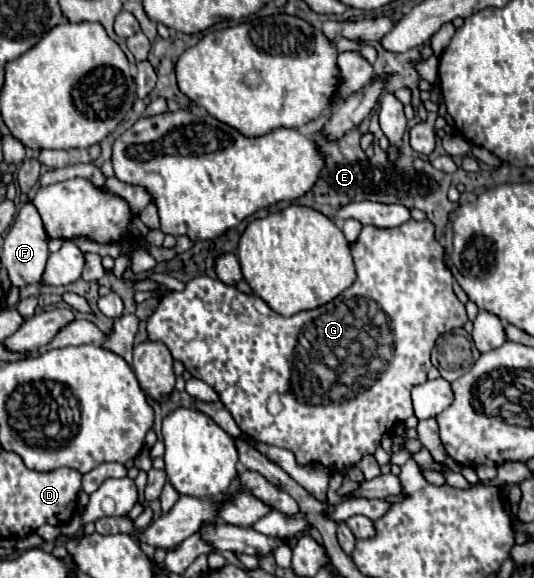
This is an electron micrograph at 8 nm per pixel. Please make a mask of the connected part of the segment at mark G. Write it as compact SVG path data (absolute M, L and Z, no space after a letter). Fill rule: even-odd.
M410 219L406 225L400 225L394 229L364 227L360 231L358 239L350 245L350 249L352 249L352 257L354 257L356 273L358 273L356 281L346 291L342 291L336 299L332 299L330 303L326 303L318 309L300 311L292 317L282 317L282 315L274 313L260 297L242 293L232 285L226 285L218 279L210 279L210 277L202 275L202 277L190 279L182 291L170 291L168 295L164 295L160 299L156 311L146 319L148 339L164 343L168 347L170 355L176 361L180 361L186 367L186 371L192 373L192 377L206 381L218 393L220 401L226 405L226 409L232 413L236 425L244 433L248 433L254 439L264 441L268 445L276 445L276 447L292 451L298 465L316 465L318 463L318 465L328 467L332 471L338 471L342 467L350 467L350 465L358 463L364 455L372 455L380 447L380 441L384 435L392 433L398 423L404 423L408 417L414 415L412 401L410 401L410 389L414 385L426 381L426 373L432 367L430 351L432 351L436 339L446 331L452 331L456 327L464 327L464 323L468 321L464 303L458 301L458 297L454 295L454 289L452 289L454 277L444 263L444 247L434 239L434 225L428 219L426 221ZM272 393L278 393L280 401L282 401L282 411L278 415L270 415L266 411L266 401Z

